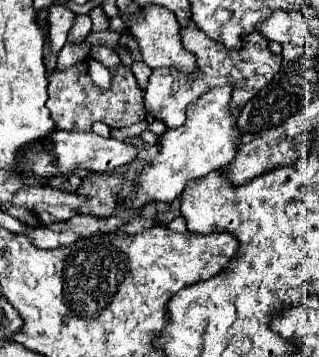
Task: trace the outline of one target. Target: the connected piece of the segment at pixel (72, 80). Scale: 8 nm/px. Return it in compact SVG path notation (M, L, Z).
M78 62L66 70L56 68L48 76L48 110L50 118L56 122L60 130L82 130L90 132L94 122L104 122L110 128L124 128L146 118L146 108L142 104L142 90L128 66L116 66L112 70L112 86L108 90L98 88L90 74L86 72L86 64Z

